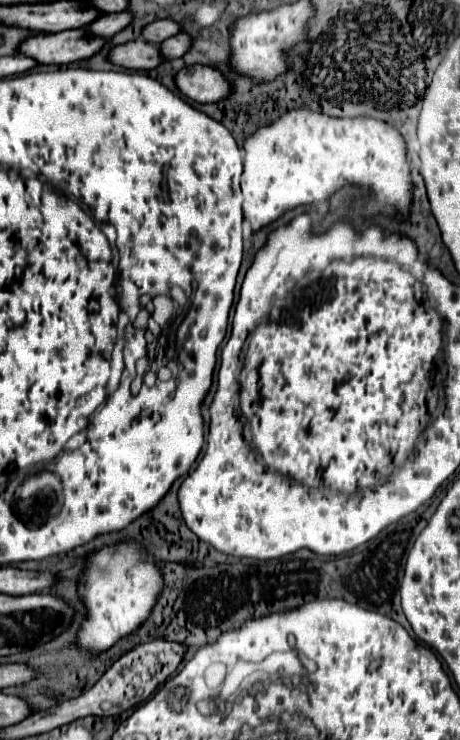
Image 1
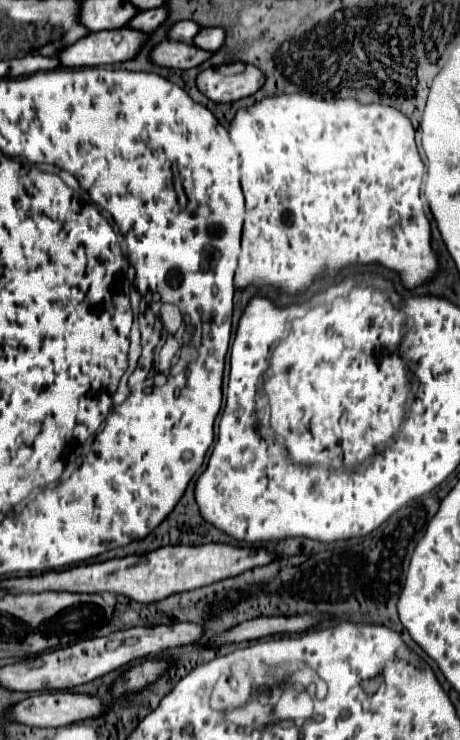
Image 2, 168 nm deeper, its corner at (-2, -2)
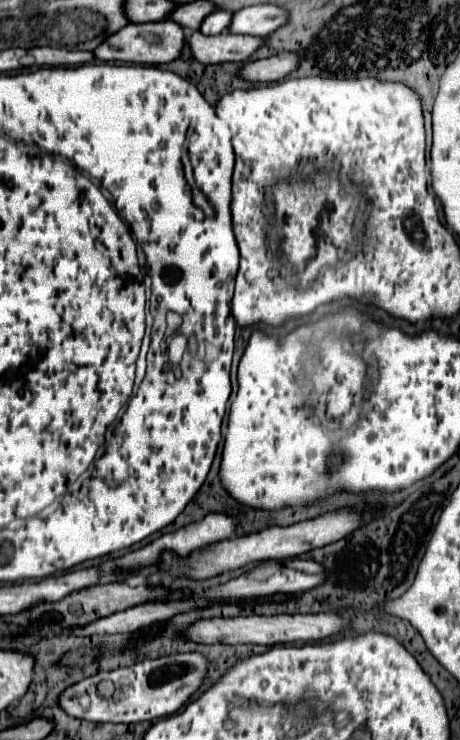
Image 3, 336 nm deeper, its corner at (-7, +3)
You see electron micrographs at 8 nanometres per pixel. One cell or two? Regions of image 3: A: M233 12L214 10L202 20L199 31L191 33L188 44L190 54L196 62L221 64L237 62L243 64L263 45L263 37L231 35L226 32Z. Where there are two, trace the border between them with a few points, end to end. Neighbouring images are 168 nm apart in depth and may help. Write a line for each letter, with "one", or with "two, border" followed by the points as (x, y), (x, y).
A: two, border (199, 29), (206, 35), (225, 32)

